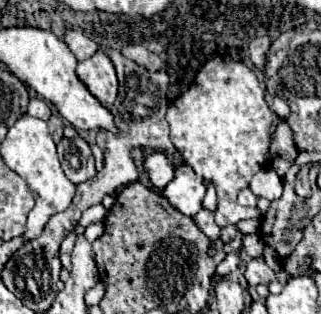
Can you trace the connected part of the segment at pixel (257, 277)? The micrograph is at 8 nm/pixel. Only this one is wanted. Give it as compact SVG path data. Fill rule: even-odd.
M252 258L248 264L246 264L246 272L244 272L244 278L248 280L250 286L258 286L258 284L270 284L272 280L278 280L282 284L286 284L288 276L286 272L272 272L266 262L262 258Z

